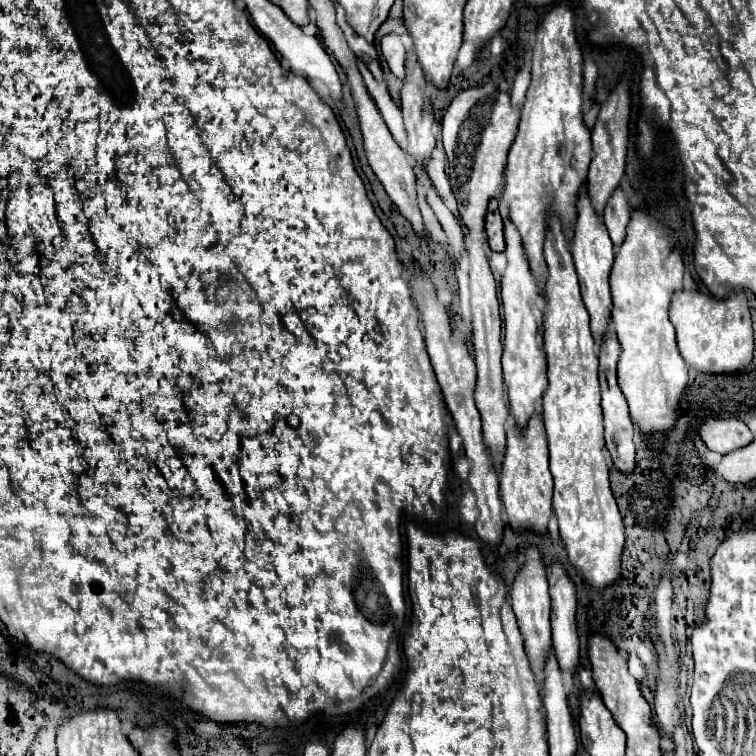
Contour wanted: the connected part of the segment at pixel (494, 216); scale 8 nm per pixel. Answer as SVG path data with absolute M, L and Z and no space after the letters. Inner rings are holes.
M489 200L489 210L485 216L485 232L487 240L493 252L505 250L505 238L503 238L503 218L497 208L497 200Z

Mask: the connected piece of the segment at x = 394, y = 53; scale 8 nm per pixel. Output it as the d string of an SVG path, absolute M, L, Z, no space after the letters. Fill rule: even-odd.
M397 34L383 36L381 42L379 42L379 46L381 46L383 58L389 64L389 70L397 78L405 78L405 44L401 42L401 38Z

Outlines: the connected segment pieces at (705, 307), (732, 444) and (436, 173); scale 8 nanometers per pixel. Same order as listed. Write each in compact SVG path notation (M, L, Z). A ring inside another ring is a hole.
M683 290L673 296L669 316L677 330L677 346L687 364L703 374L733 374L753 360L753 328L745 294L717 300L707 294Z
M705 418L699 436L709 450L719 454L739 450L753 440L751 430L737 418Z
M431 160L431 162L429 162L429 172L431 172L431 180L433 180L437 192L439 192L443 198L451 198L451 196L453 196L453 190L451 190L449 176L447 176L444 166L437 164L435 160Z

